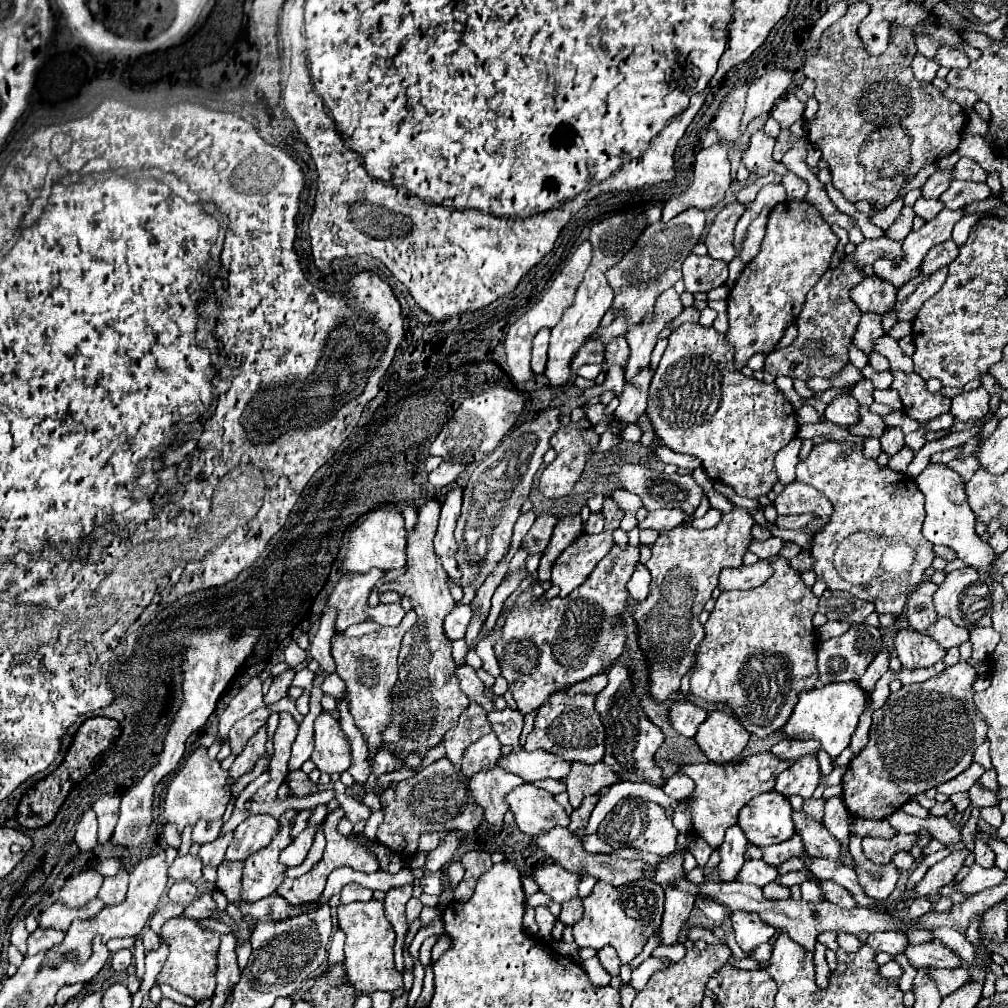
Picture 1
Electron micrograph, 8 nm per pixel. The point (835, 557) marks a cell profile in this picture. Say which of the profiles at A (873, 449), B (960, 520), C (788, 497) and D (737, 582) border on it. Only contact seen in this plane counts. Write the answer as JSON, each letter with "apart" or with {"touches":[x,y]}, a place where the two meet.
{"A":{"touches":[867,457]},"B":{"touches":[925,513]},"C":{"touches":[820,492]},"D":"apart"}

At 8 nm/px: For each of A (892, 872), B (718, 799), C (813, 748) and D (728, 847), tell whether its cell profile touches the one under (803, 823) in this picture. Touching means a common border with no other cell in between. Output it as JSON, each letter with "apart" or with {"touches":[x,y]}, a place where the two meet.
{"A":{"touches":[853,857]},"B":"apart","C":"apart","D":"apart"}

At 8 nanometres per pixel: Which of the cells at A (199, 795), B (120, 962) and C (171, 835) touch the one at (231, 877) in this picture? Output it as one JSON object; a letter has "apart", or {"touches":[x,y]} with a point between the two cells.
{"A":"apart","B":"apart","C":"apart"}

